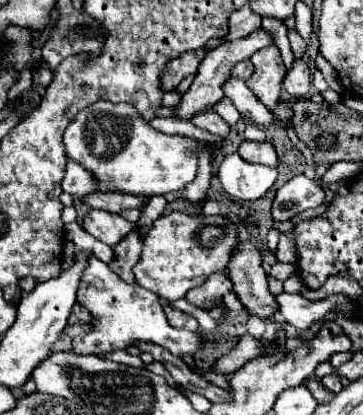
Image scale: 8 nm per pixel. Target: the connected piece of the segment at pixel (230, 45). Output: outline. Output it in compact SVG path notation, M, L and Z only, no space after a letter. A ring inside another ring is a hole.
M261 28L261 30L255 30L251 36L247 36L247 38L243 38L243 40L225 42L225 44L213 48L213 50L205 56L205 60L201 62L199 74L197 74L195 82L193 82L191 88L183 94L183 98L181 98L181 102L179 102L179 110L177 110L175 116L179 116L179 118L193 118L195 114L203 112L205 108L211 108L217 100L223 98L221 86L223 86L225 78L231 74L233 64L237 64L237 62L241 62L241 60L249 60L253 52L257 52L259 48L265 48L265 46L269 46L269 44L273 44L273 40L271 40L269 32Z

